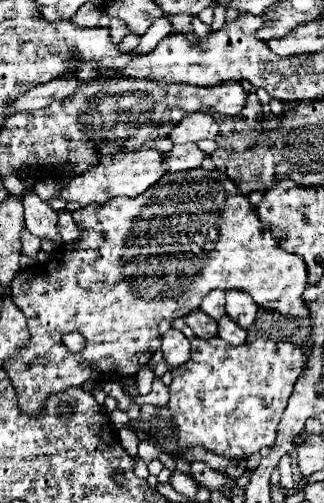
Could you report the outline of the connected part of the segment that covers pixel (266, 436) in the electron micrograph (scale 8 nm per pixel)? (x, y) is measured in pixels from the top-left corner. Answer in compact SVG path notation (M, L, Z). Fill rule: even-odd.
M214 337L210 341L206 339L192 339L192 357L188 359L188 363L184 363L180 369L174 369L172 371L172 385L170 385L170 411L174 413L174 421L176 421L176 437L178 437L178 443L180 443L180 449L188 449L192 445L204 445L206 449L214 451L216 455L222 455L222 457L228 457L228 459L246 459L250 457L252 453L258 453L262 447L272 447L274 439L276 439L276 427L280 423L280 417L286 409L286 403L292 395L292 385L296 383L296 379L300 377L300 373L304 371L304 365L306 365L306 353L300 349L300 347L294 347L292 343L274 343L270 339L256 339L252 343L244 343L240 347L232 347L228 345L224 339L220 337Z

